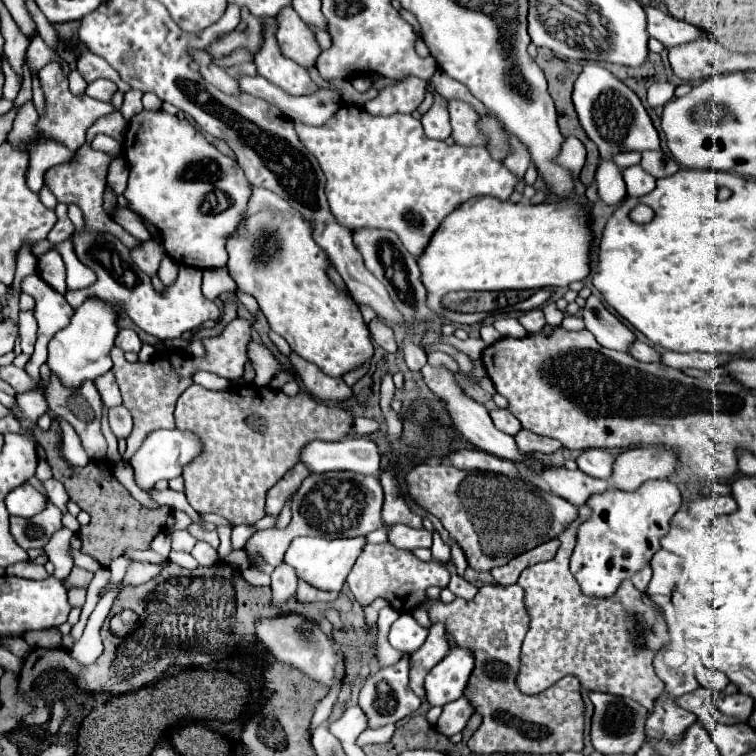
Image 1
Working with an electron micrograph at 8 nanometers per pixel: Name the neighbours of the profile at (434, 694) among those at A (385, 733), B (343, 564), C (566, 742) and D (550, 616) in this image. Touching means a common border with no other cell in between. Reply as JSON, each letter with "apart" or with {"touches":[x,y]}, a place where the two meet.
{"A":"apart","B":"apart","C":{"touches":[472,667]},"D":"apart"}

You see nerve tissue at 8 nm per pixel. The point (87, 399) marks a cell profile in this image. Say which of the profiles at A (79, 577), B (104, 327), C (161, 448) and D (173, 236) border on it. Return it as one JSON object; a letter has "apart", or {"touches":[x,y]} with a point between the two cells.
{"A":"apart","B":{"touches":[68,387]},"C":"apart","D":"apart"}

